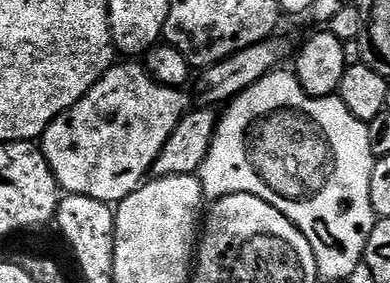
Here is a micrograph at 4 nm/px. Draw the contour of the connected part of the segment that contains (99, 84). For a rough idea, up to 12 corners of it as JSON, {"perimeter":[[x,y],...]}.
{"perimeter":[[119,61],[43,131],[68,195],[119,204],[189,110]]}

